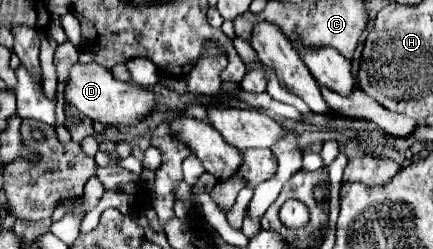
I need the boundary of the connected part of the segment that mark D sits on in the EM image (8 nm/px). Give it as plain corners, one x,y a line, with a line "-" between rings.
79,61
75,65
71,65
69,79
63,85
63,99
65,99
65,103
77,107
89,119
109,123
109,125
113,125
113,123
133,125
155,109
155,95
151,91
147,91
139,85
133,85
133,83
115,81
111,71
97,63
81,65

